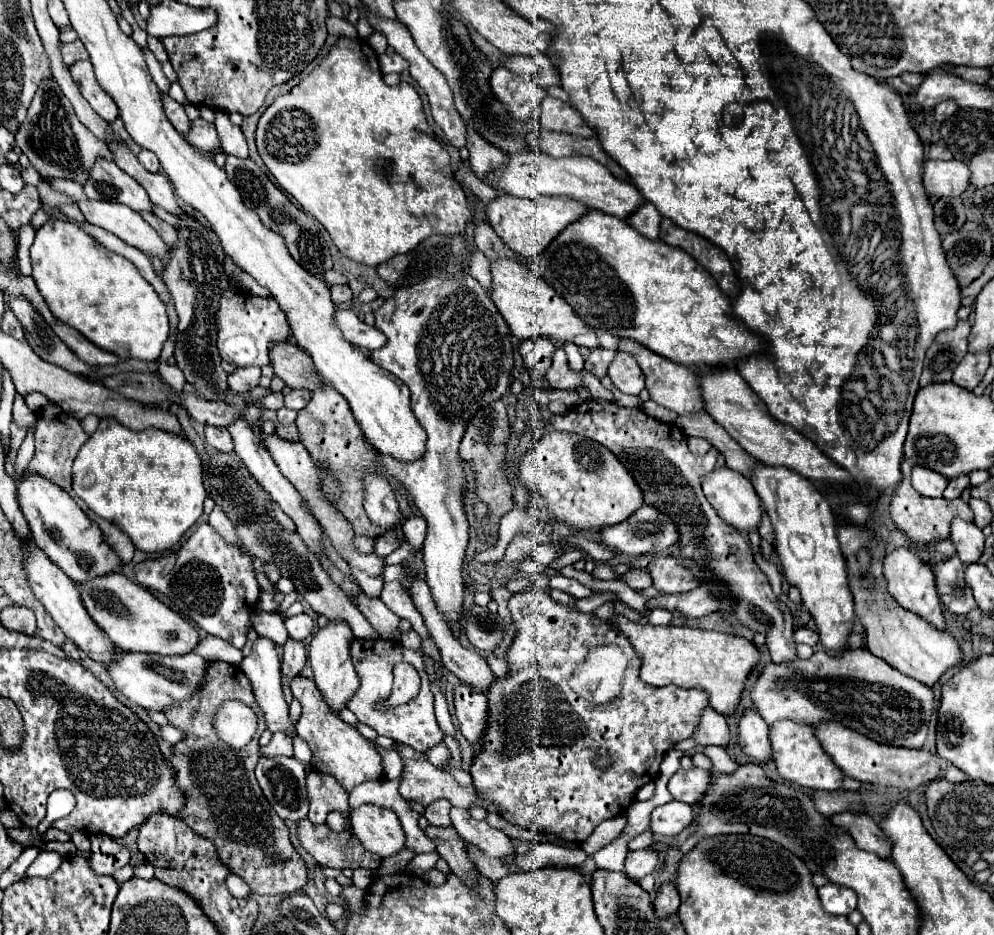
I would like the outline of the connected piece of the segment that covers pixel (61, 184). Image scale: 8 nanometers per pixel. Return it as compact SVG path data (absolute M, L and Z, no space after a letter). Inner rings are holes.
M61 178L61 180L49 180L49 184L51 184L53 188L57 188L57 190L61 190L61 192L65 192L65 194L77 198L77 204L79 204L81 212L85 214L85 218L87 218L91 224L101 226L101 228L105 228L107 232L119 236L123 242L127 242L127 244L139 248L139 250L141 250L143 254L147 254L149 258L151 258L151 256L161 258L163 264L167 264L167 260L171 258L171 246L167 246L167 244L163 242L163 238L161 238L137 212L131 212L131 208L127 208L127 206L123 206L123 204L115 204L115 202L105 202L105 200L87 200L87 196L85 196L85 192L83 192L83 186L77 184L75 180L63 180L63 178Z

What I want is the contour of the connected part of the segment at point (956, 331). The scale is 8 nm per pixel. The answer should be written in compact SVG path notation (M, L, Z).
M959 320L953 330L941 332L925 356L925 366L921 374L921 386L951 382L955 366L967 354L967 338L971 332L971 324L967 320Z

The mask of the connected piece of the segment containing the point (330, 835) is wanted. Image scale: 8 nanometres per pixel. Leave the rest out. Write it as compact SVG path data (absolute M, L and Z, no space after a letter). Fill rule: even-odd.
M307 818L299 820L299 840L319 866L377 870L381 864L381 858L367 852L351 832L333 832L327 824L313 826Z

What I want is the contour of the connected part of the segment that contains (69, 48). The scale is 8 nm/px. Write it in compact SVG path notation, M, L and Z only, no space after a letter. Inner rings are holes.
M79 40L71 42L71 44L63 44L59 42L59 50L61 50L61 56L63 56L63 62L67 68L71 68L71 64L79 62L79 60L89 60L87 56L87 50L83 48L83 44Z

